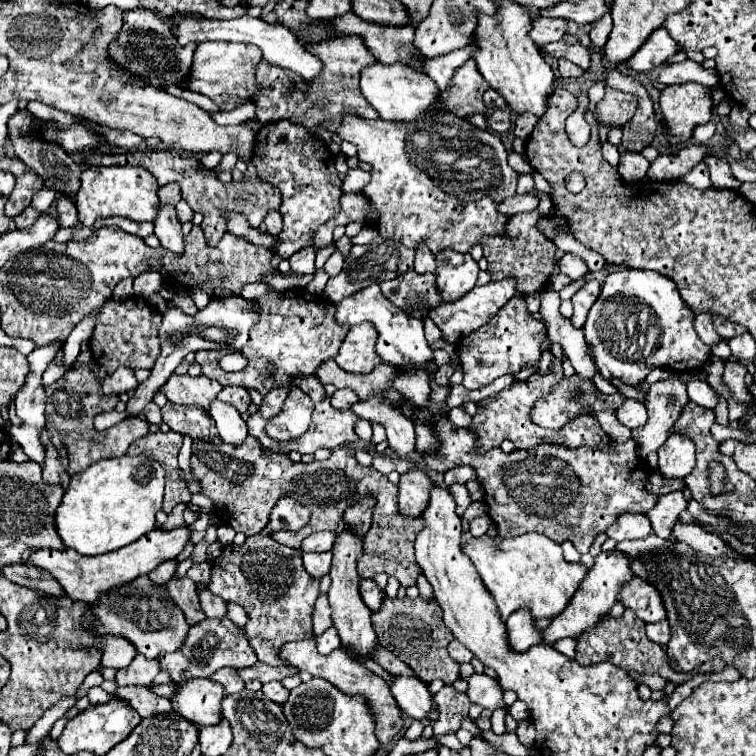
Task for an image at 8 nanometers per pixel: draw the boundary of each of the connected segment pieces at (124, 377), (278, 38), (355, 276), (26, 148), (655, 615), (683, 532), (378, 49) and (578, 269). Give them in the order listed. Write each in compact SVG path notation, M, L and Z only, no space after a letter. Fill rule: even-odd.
M118 368L116 372L108 374L102 382L104 394L130 394L138 386L138 380L134 378L134 372L130 368Z
M242 16L242 18L234 18L234 20L208 20L208 18L180 18L180 22L174 24L172 18L168 18L172 22L172 34L178 40L180 46L186 46L188 42L206 42L206 40L222 40L222 42L246 42L246 44L254 44L262 50L264 58L270 64L276 64L280 68L288 68L296 74L300 74L306 82L312 82L312 78L316 74L320 74L322 70L322 62L312 56L310 52L306 52L302 48L302 44L296 40L296 36L282 24L266 24L260 18L252 18L252 16Z
M376 236L366 246L352 246L350 254L344 260L342 272L328 280L328 284L324 288L324 296L330 302L340 302L340 300L352 296L354 292L368 288L370 284L380 284L380 282L392 280L392 278L412 270L412 264L414 264L414 250L398 244L398 240L386 240L382 236Z
M18 110L14 116L10 116L8 120L8 130L10 130L10 140L14 144L16 156L30 168L34 170L42 180L46 188L56 190L58 194L66 194L70 198L76 196L78 188L80 188L80 174L82 174L82 166L78 162L74 162L74 158L66 152L62 152L62 148L58 148L58 144L50 144L46 140L30 140L30 136L26 136L26 132L34 130L34 124L40 124L40 118L36 118L34 114L30 114L28 110Z
M640 578L622 584L622 592L618 592L618 602L634 610L634 614L644 622L658 622L666 618L666 610L662 598L658 596L658 590Z
M676 522L674 530L672 530L672 540L680 540L680 542L686 542L688 546L692 546L696 552L702 552L702 554L708 554L712 558L718 558L718 556L732 556L736 558L738 554L726 546L717 535L706 532L704 528L700 526L694 526L694 524L680 524Z
M346 12L334 18L334 28L338 28L338 36L358 36L370 54L386 64L406 62L418 70L422 64L418 60L420 52L414 48L414 24L406 26L384 26L366 22L354 12Z
M564 254L564 258L560 260L560 272L570 276L572 280L578 280L578 278L584 278L590 272L590 268L586 266L586 262L580 256Z

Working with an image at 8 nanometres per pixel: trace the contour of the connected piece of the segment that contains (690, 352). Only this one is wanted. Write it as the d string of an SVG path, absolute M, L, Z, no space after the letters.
M626 268L608 274L586 318L584 336L594 346L602 376L606 380L618 378L632 386L644 380L654 368L694 372L710 358L710 350L706 350L694 330L694 312L682 302L674 282L650 270Z

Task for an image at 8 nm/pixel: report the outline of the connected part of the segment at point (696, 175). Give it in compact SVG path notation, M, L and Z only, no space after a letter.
M700 162L694 166L694 170L690 170L684 178L682 178L686 184L698 188L698 190L706 190L706 188L712 188L712 182L710 182L710 174L708 174L708 164L706 162Z

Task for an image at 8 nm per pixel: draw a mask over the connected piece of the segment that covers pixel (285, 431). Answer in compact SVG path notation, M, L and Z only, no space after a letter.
M292 386L280 414L266 424L266 434L278 442L302 436L302 432L306 432L306 428L310 426L312 410L312 400L300 388Z

